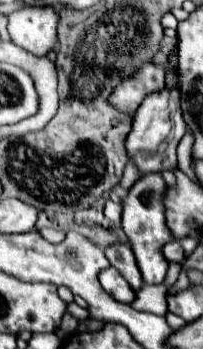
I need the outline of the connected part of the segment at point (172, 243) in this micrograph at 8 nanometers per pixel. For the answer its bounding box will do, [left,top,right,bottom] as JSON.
[163,240,183,262]

